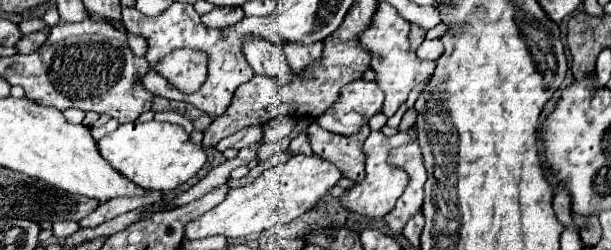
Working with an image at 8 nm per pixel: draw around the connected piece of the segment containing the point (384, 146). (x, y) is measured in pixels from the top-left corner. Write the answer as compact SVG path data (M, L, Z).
M371 131L371 135L367 137L365 145L363 145L363 153L365 153L365 179L361 183L355 183L351 189L347 189L339 201L347 211L359 213L359 215L367 215L367 217L383 217L385 213L389 213L395 205L395 201L403 195L405 185L409 183L409 177L405 177L405 173L401 173L401 169L393 169L391 165L387 165L387 153L397 147L403 145L405 141L409 141L409 137L415 137L413 131L403 131L397 133L393 137L383 135L381 131Z

